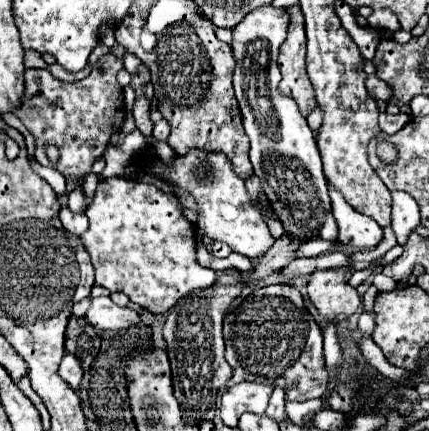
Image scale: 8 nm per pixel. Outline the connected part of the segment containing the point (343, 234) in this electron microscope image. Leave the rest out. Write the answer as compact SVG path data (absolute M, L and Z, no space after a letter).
M330 183L328 191L332 199L332 213L338 223L338 241L354 247L378 245L382 241L382 227L374 219L354 211L354 207L350 207L340 191L336 187L330 187Z

